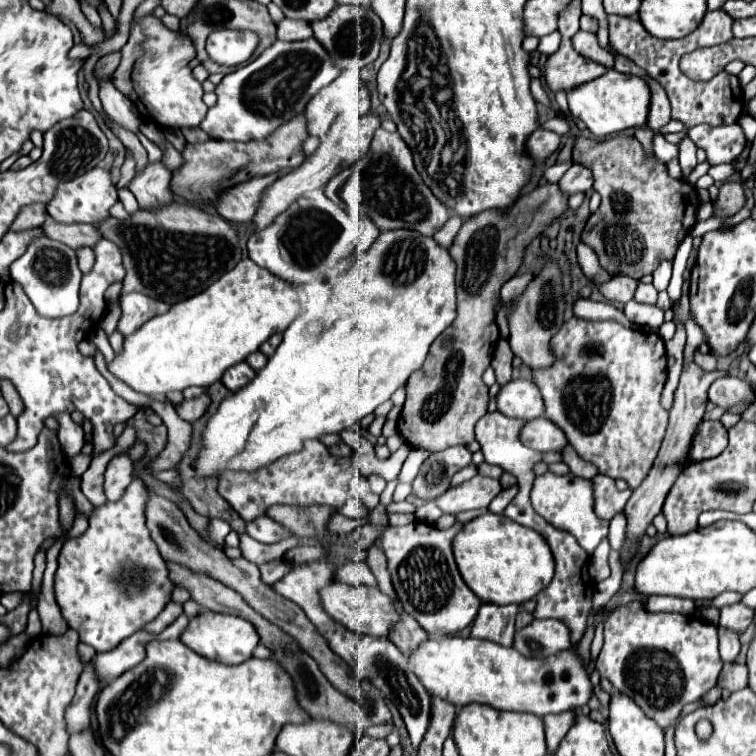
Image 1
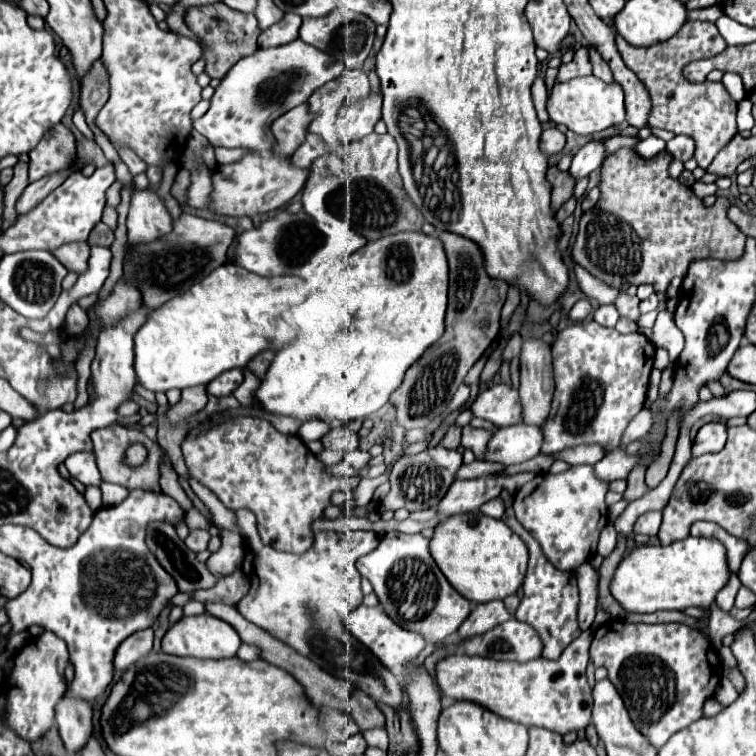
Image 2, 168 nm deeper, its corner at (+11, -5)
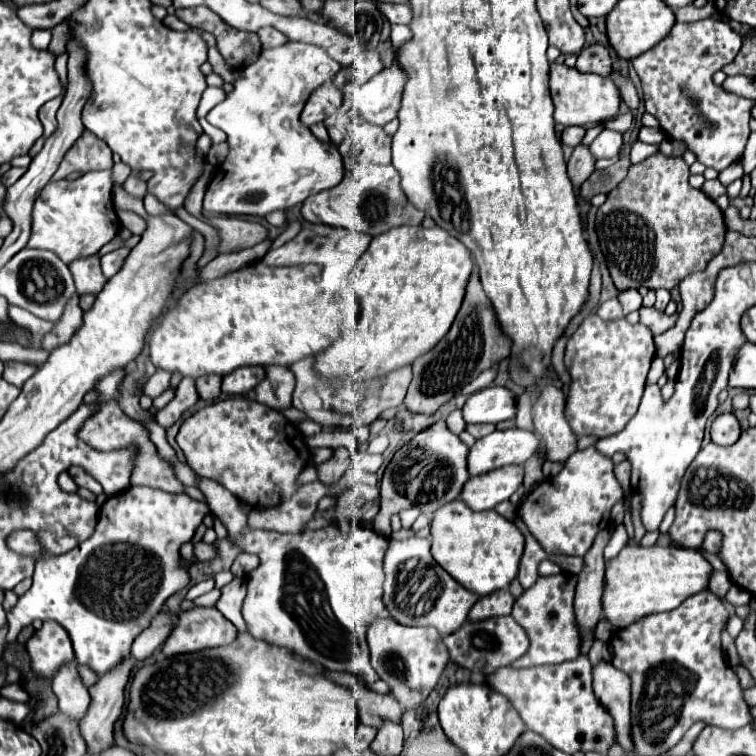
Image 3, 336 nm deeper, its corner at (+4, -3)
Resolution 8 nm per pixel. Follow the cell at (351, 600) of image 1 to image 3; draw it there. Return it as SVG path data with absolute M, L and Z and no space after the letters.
M380 617L368 627L368 645L372 667L390 685L390 695L404 709L418 709L450 663L442 635L434 627L404 627L392 617Z

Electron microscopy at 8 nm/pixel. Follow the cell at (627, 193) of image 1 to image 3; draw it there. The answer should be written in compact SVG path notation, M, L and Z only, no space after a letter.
M656 153L648 161L644 161L640 165L632 165L628 175L624 177L624 181L608 193L606 203L598 209L598 213L596 213L596 231L598 231L598 237L600 237L600 247L602 247L602 253L606 257L610 275L612 275L614 285L618 289L638 289L638 287L644 285L648 289L668 289L670 291L680 283L680 279L684 279L686 275L690 275L694 271L702 271L708 265L708 261L720 253L720 247L724 245L724 235L726 235L724 213L718 209L718 205L708 195L704 195L698 189L688 187L688 175L690 175L690 171L688 171L688 165L682 161L682 157L666 157L664 153Z

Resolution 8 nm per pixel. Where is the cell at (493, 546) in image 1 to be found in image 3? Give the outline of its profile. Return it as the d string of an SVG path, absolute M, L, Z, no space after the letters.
M454 499L452 503L446 503L434 511L430 535L432 557L436 563L468 591L484 597L492 591L508 587L510 581L518 575L518 565L524 551L524 535L512 521L504 519L496 511L476 513L460 499Z

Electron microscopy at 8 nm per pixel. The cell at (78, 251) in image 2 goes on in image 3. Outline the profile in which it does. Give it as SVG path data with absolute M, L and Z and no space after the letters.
M86 257L70 263L70 271L76 281L76 289L80 295L98 295L102 287L108 283L100 269L100 257Z

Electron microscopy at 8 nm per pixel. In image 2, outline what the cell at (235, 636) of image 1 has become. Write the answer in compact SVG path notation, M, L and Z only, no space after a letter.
M203 613L195 617L181 617L175 625L171 625L163 637L161 647L169 655L197 657L197 659L229 659L237 655L237 649L241 647L241 637L237 637L237 631L229 623L209 613Z

